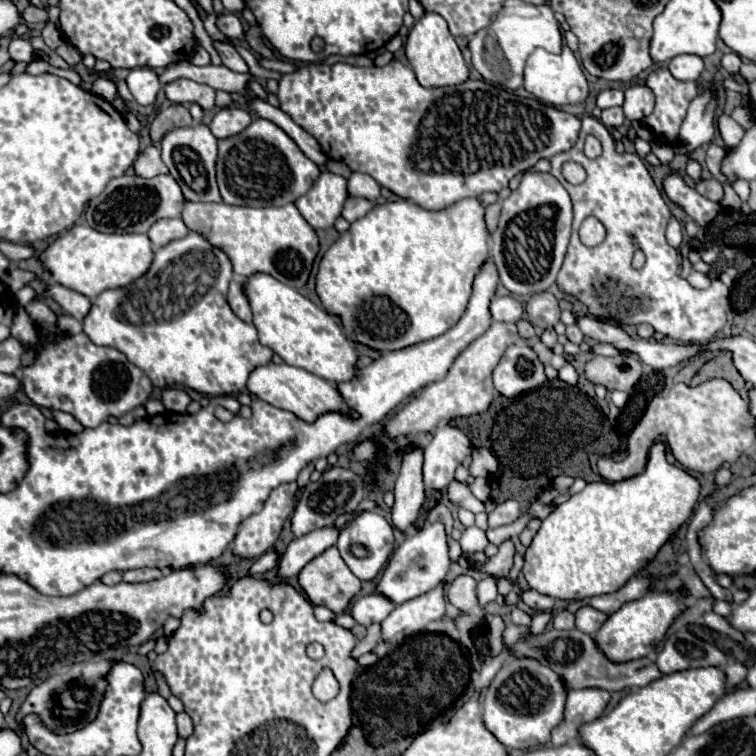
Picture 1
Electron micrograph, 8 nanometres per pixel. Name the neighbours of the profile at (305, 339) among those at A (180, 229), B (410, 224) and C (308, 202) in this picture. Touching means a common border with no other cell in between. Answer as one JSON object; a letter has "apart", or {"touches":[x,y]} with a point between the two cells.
{"A":"apart","B":{"touches":[339,324]},"C":"apart"}

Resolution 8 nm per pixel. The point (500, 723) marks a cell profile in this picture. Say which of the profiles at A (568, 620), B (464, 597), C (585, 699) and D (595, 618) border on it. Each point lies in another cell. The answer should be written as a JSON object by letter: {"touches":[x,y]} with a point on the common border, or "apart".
{"A":"apart","B":"apart","C":{"touches":[563,715]},"D":"apart"}

